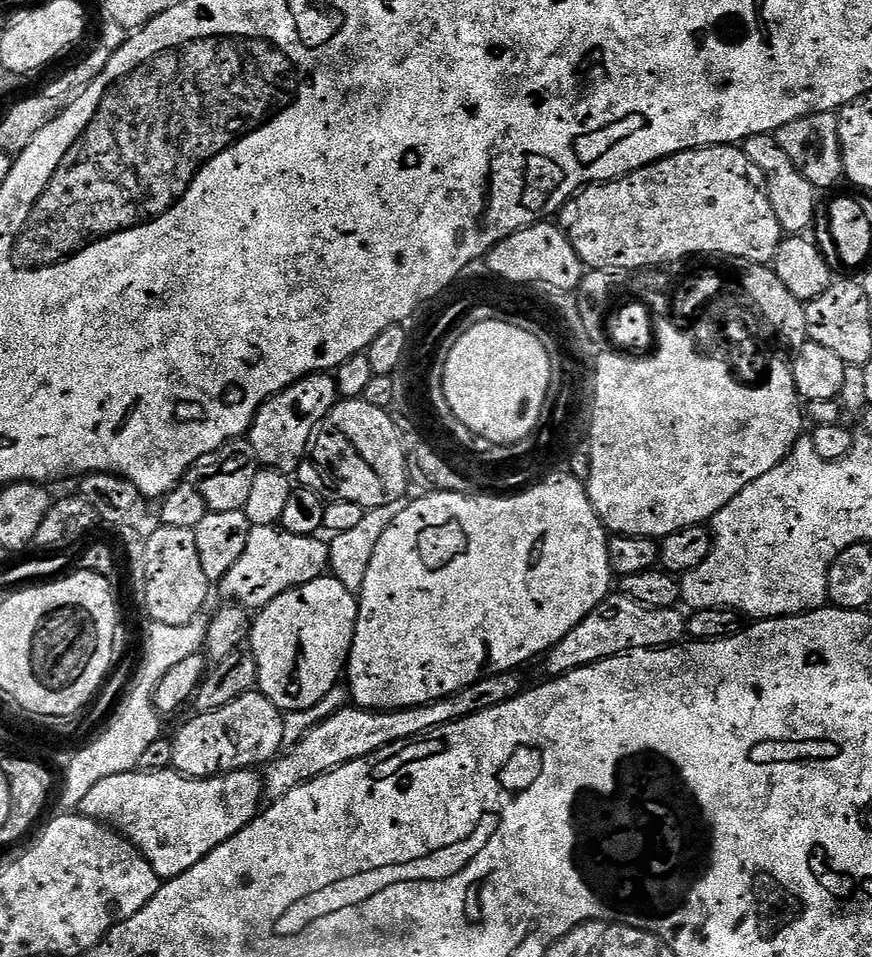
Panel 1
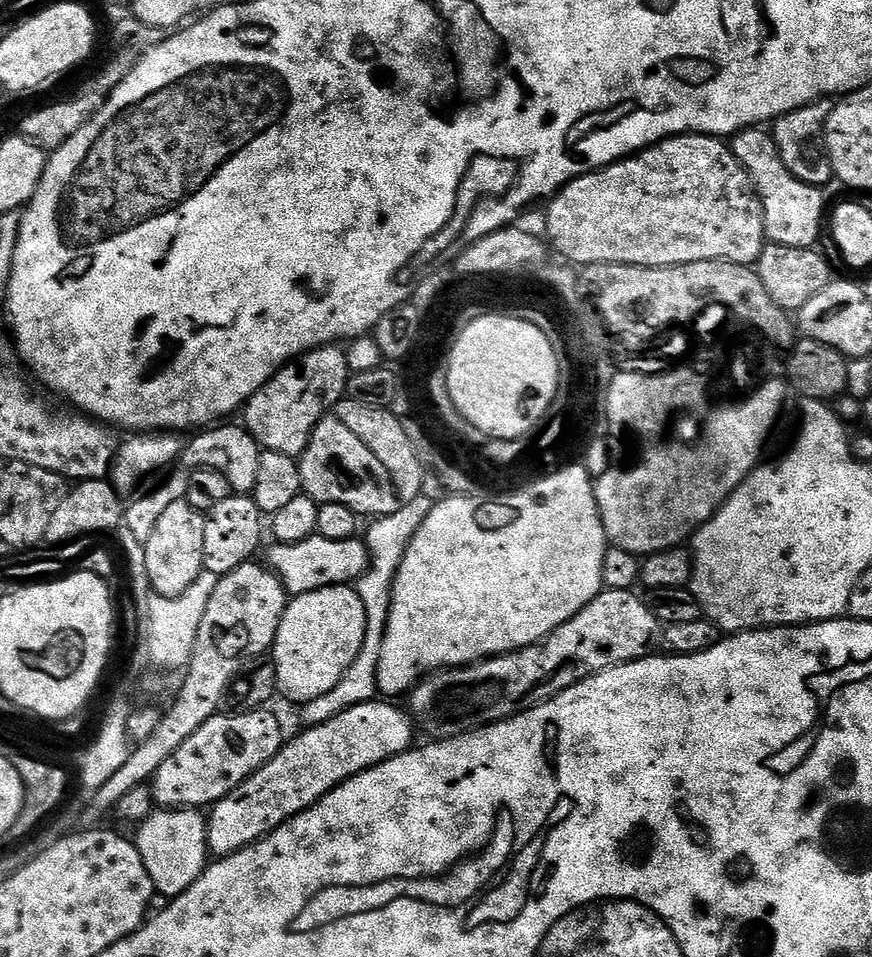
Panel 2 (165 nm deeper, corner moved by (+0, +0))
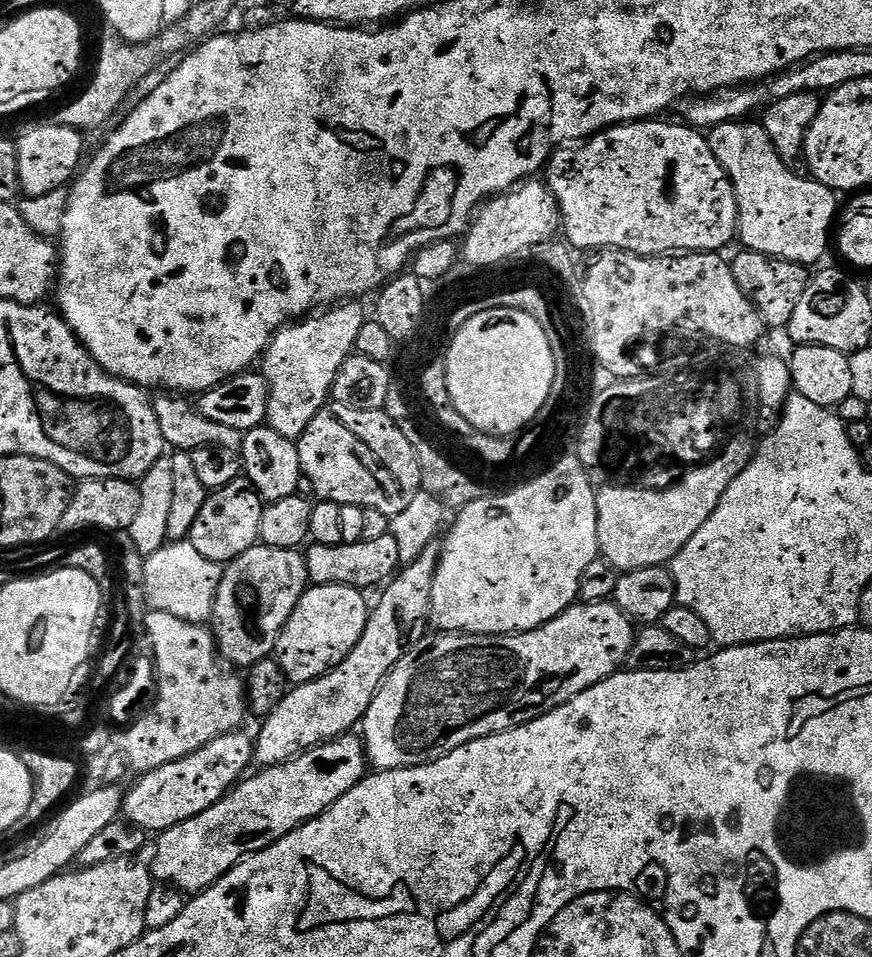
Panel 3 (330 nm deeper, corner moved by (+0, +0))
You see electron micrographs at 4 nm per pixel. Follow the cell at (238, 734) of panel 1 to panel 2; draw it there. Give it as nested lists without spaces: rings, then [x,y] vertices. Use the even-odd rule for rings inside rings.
[[[272,710],[233,712],[211,716],[201,728],[194,730],[178,750],[159,766],[150,780],[152,797],[161,809],[207,809],[226,794],[230,794],[243,780],[250,778],[286,742]]]

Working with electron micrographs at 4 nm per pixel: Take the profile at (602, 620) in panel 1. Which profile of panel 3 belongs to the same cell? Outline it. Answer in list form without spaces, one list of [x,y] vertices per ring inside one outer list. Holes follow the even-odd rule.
[[[577,602],[568,608],[558,618],[546,622],[541,628],[535,628],[529,632],[513,632],[511,636],[465,636],[459,632],[437,631],[436,636],[424,636],[416,645],[409,647],[404,657],[393,666],[388,677],[382,682],[374,702],[370,702],[370,710],[366,710],[362,721],[362,739],[368,753],[368,761],[373,769],[389,772],[399,768],[413,768],[434,762],[462,746],[466,746],[472,740],[493,736],[499,732],[505,732],[511,728],[517,728],[523,724],[534,722],[546,714],[550,714],[558,706],[573,700],[582,690],[602,682],[608,676],[621,671],[625,667],[632,644],[636,640],[633,621],[628,619],[627,614],[617,608],[615,603],[586,604]]]

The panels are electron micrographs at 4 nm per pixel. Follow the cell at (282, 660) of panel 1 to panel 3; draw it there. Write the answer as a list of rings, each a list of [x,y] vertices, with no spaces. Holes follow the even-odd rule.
[[[318,584],[302,594],[290,622],[280,635],[278,659],[282,670],[293,685],[305,684],[325,676],[347,658],[350,650],[358,646],[358,638],[366,630],[370,600],[363,591],[341,584]]]

